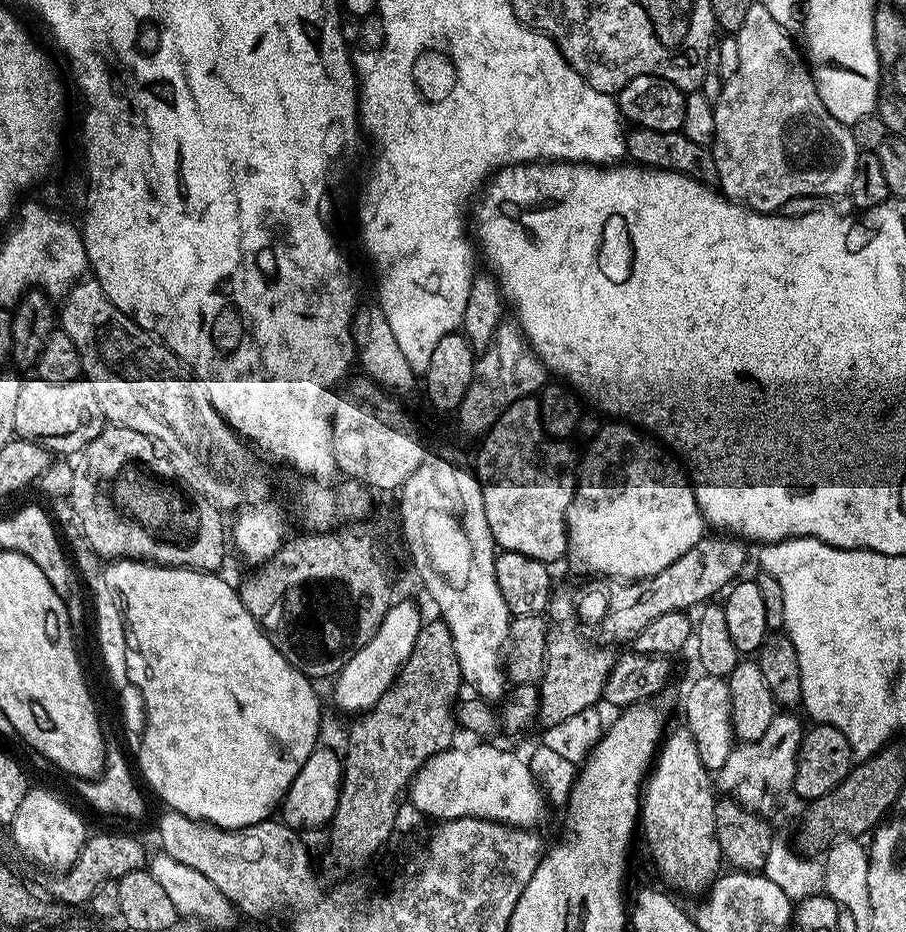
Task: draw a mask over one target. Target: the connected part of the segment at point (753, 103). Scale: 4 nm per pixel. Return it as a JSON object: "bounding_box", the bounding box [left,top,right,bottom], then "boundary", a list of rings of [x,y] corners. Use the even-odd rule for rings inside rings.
{"bounding_box":[710,2,858,213],"boundary":[[[753,2],[740,29],[734,34],[738,42],[738,70],[734,70],[734,78],[724,81],[724,89],[721,97],[714,103],[714,138],[710,145],[714,154],[714,162],[718,166],[718,188],[728,199],[742,204],[746,208],[753,208],[756,212],[779,213],[786,202],[791,200],[802,200],[805,198],[821,198],[820,196],[844,196],[847,193],[850,182],[854,178],[854,166],[858,149],[852,129],[849,125],[838,122],[826,106],[822,106],[822,98],[818,98],[816,83],[812,77],[812,70],[808,67],[805,57],[795,40],[788,35],[788,31],[758,2]]]}

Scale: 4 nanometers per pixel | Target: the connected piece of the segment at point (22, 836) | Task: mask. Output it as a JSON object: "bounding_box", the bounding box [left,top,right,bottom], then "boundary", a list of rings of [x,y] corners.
{"bounding_box":[10,786,90,870],"boundary":[[[36,786],[29,787],[22,798],[10,823],[10,830],[17,850],[26,859],[33,860],[40,868],[60,868],[56,870],[67,870],[76,861],[90,835],[83,818],[62,797],[55,796],[48,788]]]}

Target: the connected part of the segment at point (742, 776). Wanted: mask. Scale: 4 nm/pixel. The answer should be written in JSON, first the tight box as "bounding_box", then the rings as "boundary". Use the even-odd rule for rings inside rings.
{"bounding_box":[714,711,806,814],"boundary":[[[777,711],[762,738],[740,742],[733,747],[730,758],[726,758],[726,762],[714,776],[715,787],[721,793],[731,794],[744,808],[761,814],[769,814],[768,812],[775,810],[776,804],[793,795],[796,759],[806,724],[792,712],[795,711]]]}

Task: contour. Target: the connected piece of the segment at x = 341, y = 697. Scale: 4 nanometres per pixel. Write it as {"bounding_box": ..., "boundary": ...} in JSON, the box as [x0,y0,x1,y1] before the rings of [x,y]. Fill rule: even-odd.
{"bounding_box":[335,600,422,714],"boundary":[[[400,600],[389,607],[377,633],[370,638],[368,644],[355,649],[347,657],[344,667],[335,677],[336,704],[344,712],[363,714],[382,698],[382,694],[396,679],[397,672],[406,662],[410,650],[414,650],[414,638],[418,638],[418,630],[422,623],[420,612],[408,600]]]}

